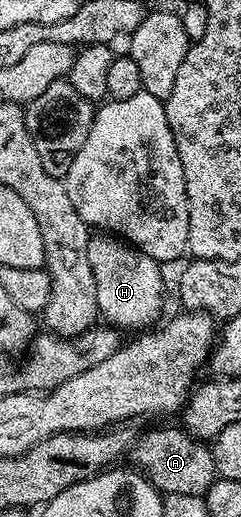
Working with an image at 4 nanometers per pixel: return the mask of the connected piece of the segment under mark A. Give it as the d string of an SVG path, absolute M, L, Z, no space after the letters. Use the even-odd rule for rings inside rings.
M169 426L166 430L149 430L133 443L128 461L152 482L156 490L166 494L200 494L204 496L219 476L212 449L202 439L193 438L184 428Z

